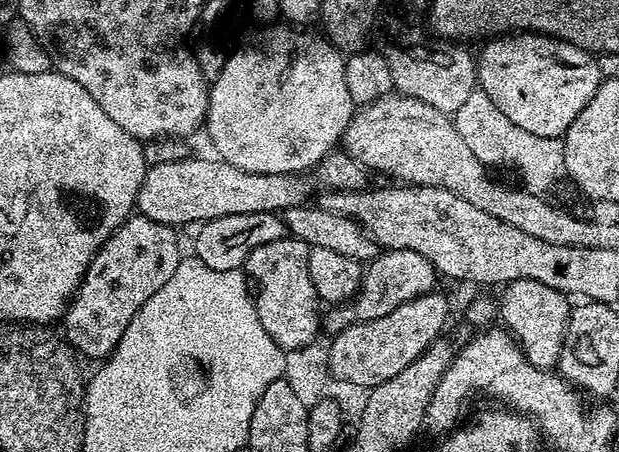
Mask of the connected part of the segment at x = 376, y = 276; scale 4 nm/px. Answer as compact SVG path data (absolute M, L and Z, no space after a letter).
M391 248L368 261L361 278L361 287L356 296L352 297L354 321L374 320L391 314L403 302L411 302L423 294L434 291L438 287L439 273L432 262L423 258L415 250Z

